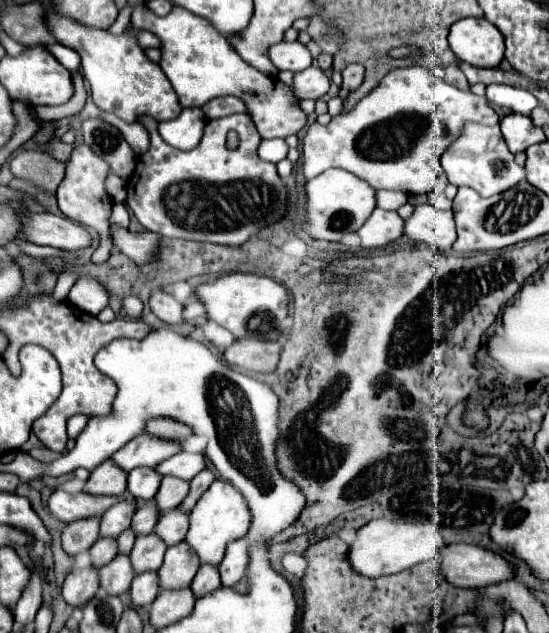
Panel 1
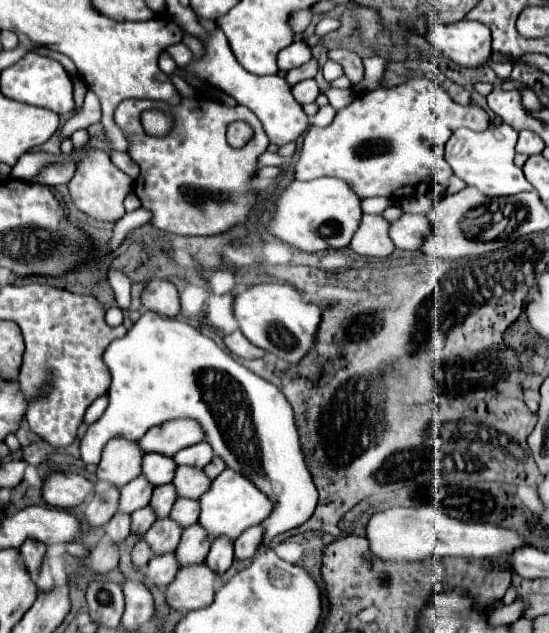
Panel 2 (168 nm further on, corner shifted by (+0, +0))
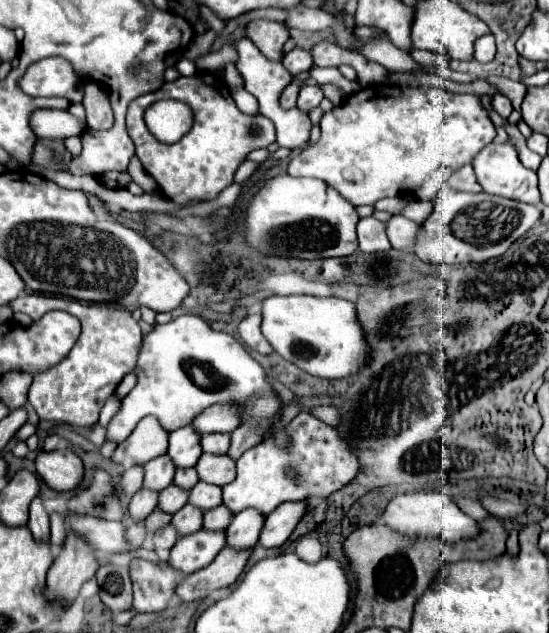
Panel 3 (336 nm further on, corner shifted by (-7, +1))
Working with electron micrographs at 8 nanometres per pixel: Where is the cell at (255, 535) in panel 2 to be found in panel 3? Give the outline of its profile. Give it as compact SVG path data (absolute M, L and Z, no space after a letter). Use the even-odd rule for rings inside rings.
M306 500L296 504L280 504L280 508L272 512L272 516L266 516L258 546L264 546L264 548L282 546L290 536L290 532L294 530L294 526L298 524L298 520L306 514L306 510L308 510Z

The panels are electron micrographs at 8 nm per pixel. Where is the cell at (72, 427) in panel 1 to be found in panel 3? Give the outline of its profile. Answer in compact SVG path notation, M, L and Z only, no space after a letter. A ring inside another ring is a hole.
M132 372L132 374L128 374L128 376L122 380L122 384L116 388L114 396L116 396L116 398L124 398L124 396L134 388L134 384L136 384L136 374Z

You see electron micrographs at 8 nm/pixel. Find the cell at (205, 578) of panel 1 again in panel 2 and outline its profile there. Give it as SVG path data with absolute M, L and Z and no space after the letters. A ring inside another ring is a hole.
M217 537L211 543L211 551L209 551L205 563L213 571L223 575L231 567L231 563L233 563L233 541L229 541L227 537Z

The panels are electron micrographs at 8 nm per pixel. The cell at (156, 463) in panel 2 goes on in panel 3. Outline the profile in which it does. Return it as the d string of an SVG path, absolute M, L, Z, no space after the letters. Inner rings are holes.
M178 428L170 434L166 454L176 468L192 468L200 458L200 436L192 436L192 428Z

